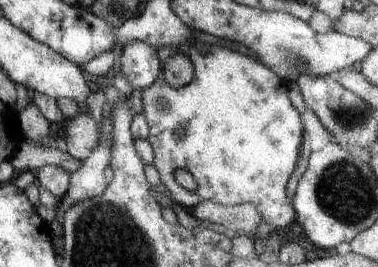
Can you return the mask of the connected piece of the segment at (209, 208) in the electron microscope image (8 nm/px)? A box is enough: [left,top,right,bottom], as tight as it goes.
[189,199,260,235]

